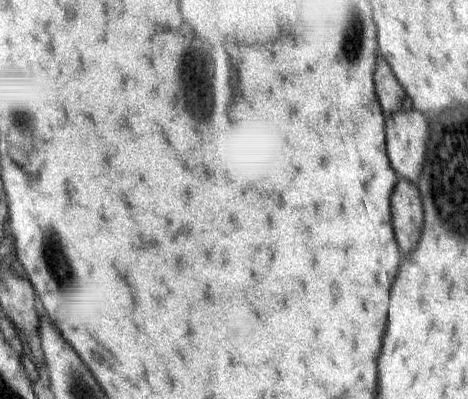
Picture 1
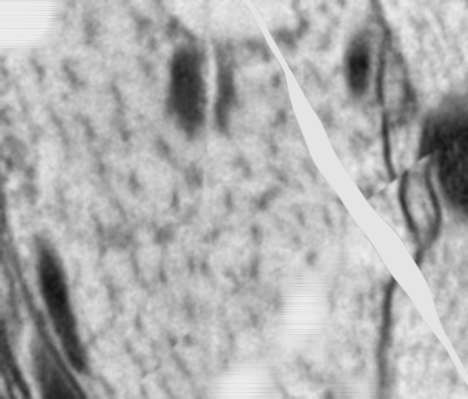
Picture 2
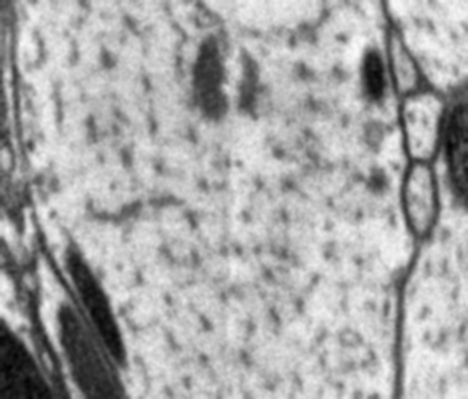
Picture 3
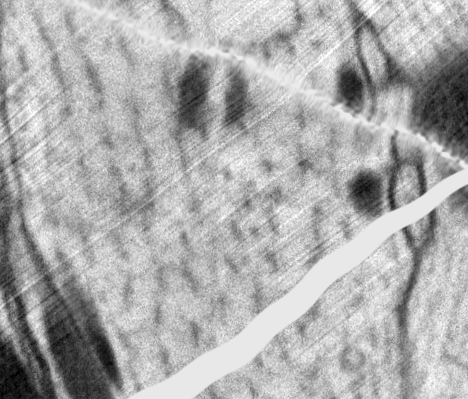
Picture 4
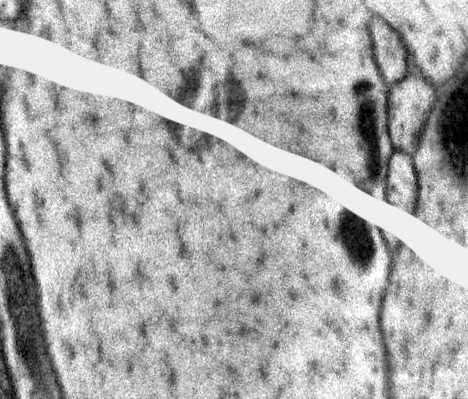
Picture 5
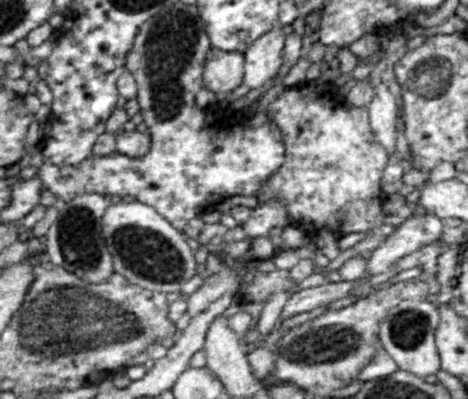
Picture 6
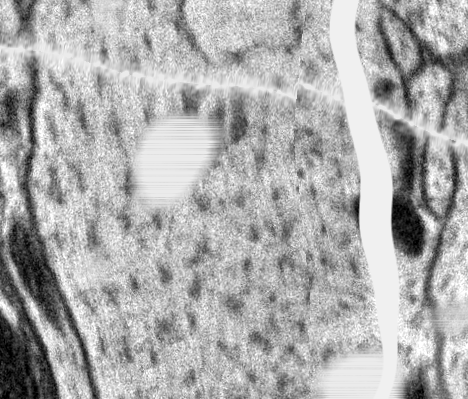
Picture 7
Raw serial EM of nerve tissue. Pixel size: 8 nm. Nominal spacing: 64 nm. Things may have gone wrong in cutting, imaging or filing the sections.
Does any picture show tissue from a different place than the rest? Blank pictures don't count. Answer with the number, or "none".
6

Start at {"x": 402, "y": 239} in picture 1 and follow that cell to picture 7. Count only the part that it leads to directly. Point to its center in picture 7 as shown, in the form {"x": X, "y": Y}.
{"x": 441, "y": 164}

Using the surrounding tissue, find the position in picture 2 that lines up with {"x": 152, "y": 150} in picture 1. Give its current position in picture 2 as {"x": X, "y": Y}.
{"x": 143, "y": 147}

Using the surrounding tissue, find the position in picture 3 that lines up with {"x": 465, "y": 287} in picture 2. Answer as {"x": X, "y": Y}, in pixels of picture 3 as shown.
{"x": 461, "y": 291}

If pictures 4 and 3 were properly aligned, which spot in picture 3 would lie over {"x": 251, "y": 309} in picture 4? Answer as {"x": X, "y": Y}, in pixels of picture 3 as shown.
{"x": 263, "y": 306}

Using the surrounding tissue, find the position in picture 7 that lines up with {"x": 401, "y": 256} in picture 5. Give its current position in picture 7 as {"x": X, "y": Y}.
{"x": 451, "y": 230}

